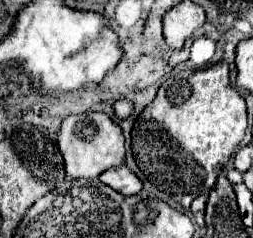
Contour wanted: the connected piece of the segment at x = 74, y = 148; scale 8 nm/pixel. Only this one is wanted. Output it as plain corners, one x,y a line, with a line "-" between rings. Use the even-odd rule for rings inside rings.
79,113
65,117
57,133
57,147
65,159
65,173
73,179
97,179
105,169
121,167
125,161
123,131
105,113

